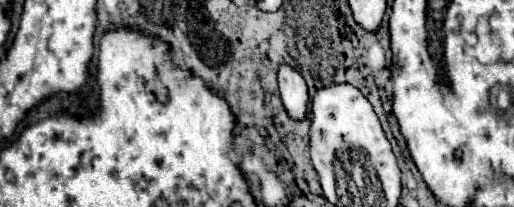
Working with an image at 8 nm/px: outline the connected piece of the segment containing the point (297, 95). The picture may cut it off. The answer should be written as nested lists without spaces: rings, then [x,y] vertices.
[[[287,63],[279,65],[279,93],[287,113],[293,119],[303,119],[307,113],[307,103],[309,103],[307,83],[301,77],[301,73]]]

